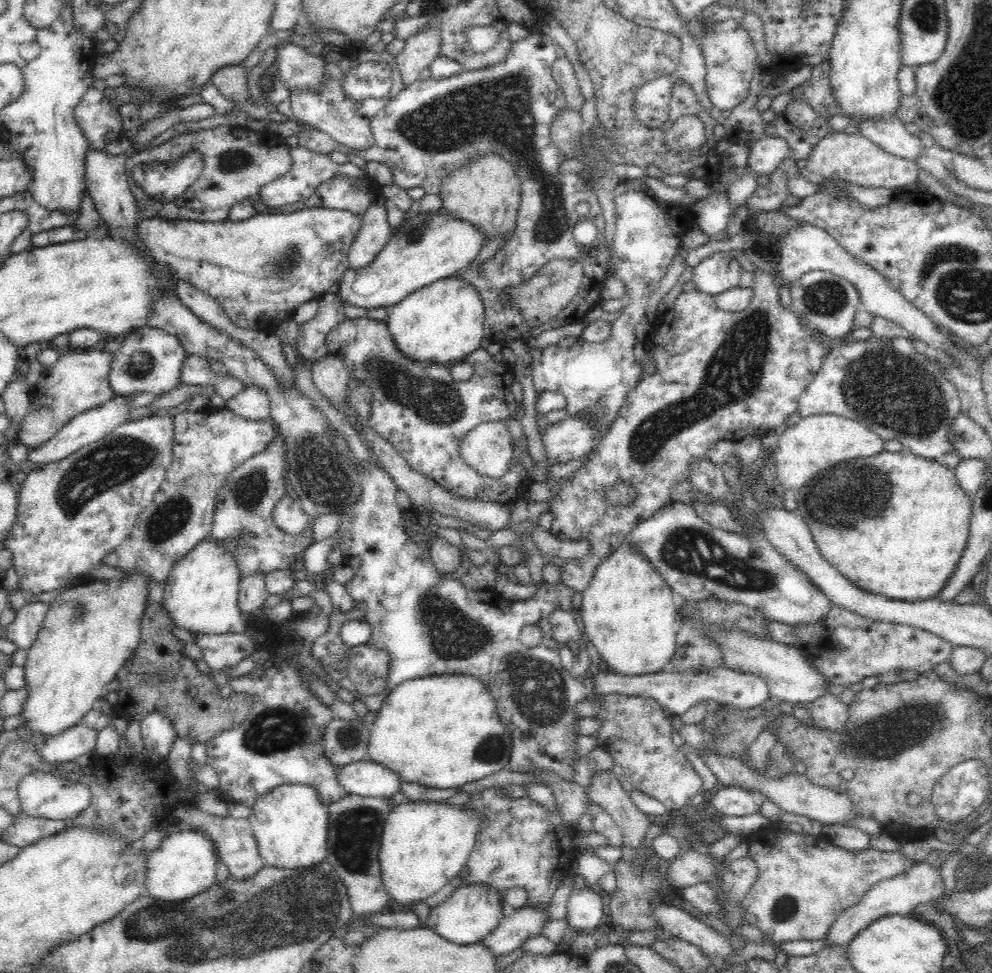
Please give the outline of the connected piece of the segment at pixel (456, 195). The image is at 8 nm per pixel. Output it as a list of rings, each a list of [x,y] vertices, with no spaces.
[[[488,152],[463,163],[440,183],[438,196],[442,206],[456,218],[475,224],[486,239],[499,235],[513,235],[521,202],[521,181],[516,168],[504,161],[500,154]]]

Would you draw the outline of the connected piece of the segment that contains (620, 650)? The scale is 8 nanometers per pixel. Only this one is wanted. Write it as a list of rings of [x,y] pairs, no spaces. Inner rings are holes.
[[[622,542],[600,560],[594,577],[581,592],[579,610],[585,634],[601,655],[605,669],[634,676],[668,668],[676,651],[678,598],[666,584],[656,566],[635,546]]]

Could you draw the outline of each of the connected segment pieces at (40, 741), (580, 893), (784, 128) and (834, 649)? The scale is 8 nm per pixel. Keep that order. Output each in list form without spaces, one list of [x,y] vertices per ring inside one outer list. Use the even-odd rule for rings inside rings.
[[[79,723],[53,737],[32,735],[30,740],[34,741],[35,750],[42,761],[54,765],[73,761],[77,756],[87,758],[94,754],[97,731]]]
[[[573,888],[566,902],[566,916],[570,926],[574,926],[578,932],[592,930],[599,923],[606,922],[601,910],[602,894],[592,889]]]
[[[804,99],[791,100],[774,120],[769,126],[770,135],[786,139],[795,161],[807,160],[815,145],[832,131],[829,120],[816,114],[810,101]]]
[[[832,605],[826,618],[816,624],[794,625],[798,642],[794,647],[812,662],[830,683],[850,687],[866,676],[888,671],[916,670],[922,674],[950,659],[953,647],[926,630],[909,625],[876,622]]]

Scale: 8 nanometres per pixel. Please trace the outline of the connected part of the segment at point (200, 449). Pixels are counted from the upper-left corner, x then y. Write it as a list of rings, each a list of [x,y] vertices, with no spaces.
[[[206,405],[198,412],[172,415],[172,464],[152,502],[143,508],[128,538],[112,551],[104,564],[126,573],[140,573],[164,585],[172,567],[206,536],[213,525],[217,496],[230,473],[245,460],[262,452],[276,436],[271,417],[248,420],[230,409]]]

